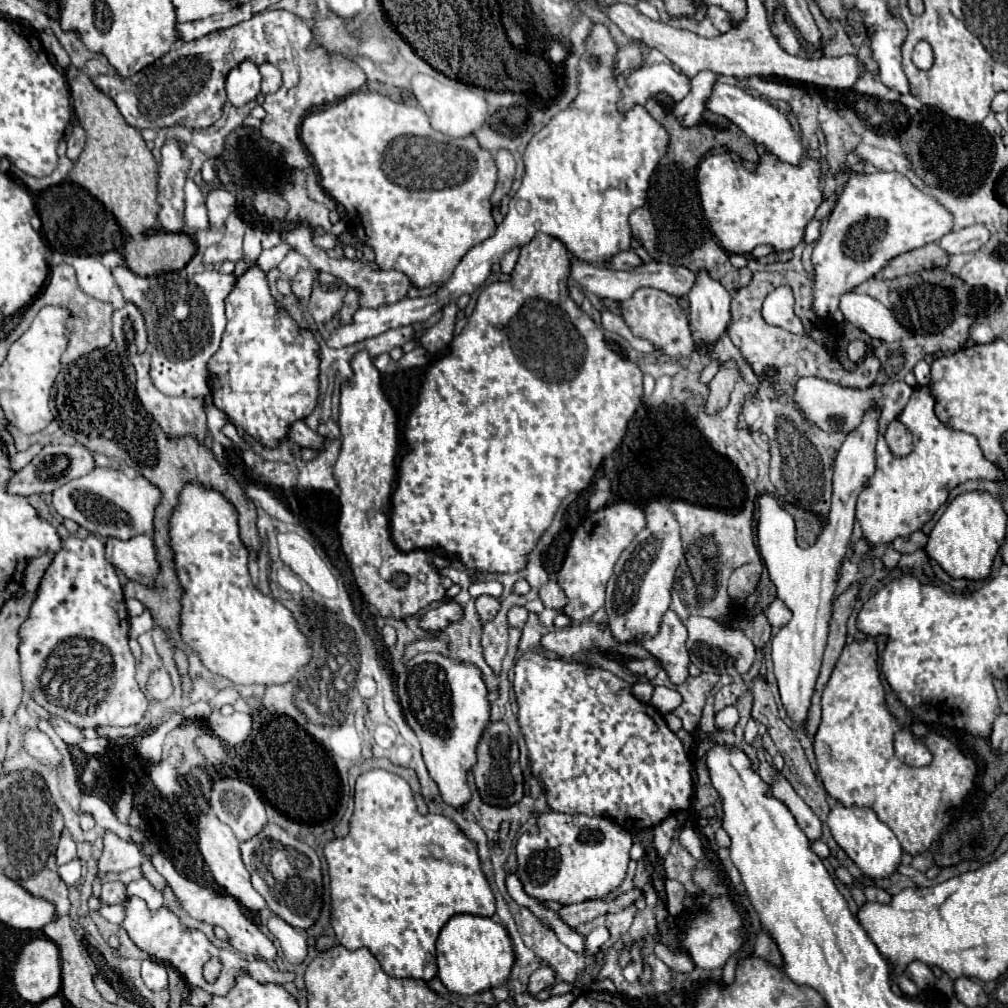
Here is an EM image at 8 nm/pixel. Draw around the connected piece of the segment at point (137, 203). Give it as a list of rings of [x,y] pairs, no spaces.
[[[70,66],[66,80],[76,118],[86,130],[86,146],[70,172],[72,182],[98,198],[130,236],[140,236],[154,230],[158,222],[158,164],[152,152],[146,148],[144,138],[136,128],[126,124],[116,104],[106,94],[96,90],[84,72]]]

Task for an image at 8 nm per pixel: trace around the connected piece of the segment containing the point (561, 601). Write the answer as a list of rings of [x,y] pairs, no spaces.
[[[546,582],[540,588],[540,600],[546,608],[554,608],[554,610],[562,610],[566,604],[566,596],[562,592],[562,588],[558,586],[558,582]]]

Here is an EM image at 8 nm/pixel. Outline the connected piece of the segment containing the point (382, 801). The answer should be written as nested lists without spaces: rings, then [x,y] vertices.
[[[370,770],[358,776],[356,780],[356,794],[354,794],[354,816],[350,822],[350,832],[346,838],[336,838],[332,842],[326,844],[324,848],[324,856],[328,860],[328,868],[330,868],[330,892],[332,892],[332,926],[336,932],[336,938],[342,946],[346,946],[348,950],[358,950],[358,948],[368,948],[374,958],[380,962],[382,970],[388,976],[396,976],[396,978],[416,978],[416,980],[424,980],[430,982],[436,972],[436,938],[442,930],[442,926],[454,916],[454,914],[476,914],[476,916],[494,916],[496,912],[496,902],[494,902],[494,894],[486,882],[486,876],[482,874],[480,868],[480,858],[478,858],[478,850],[476,844],[446,816],[442,814],[426,814],[422,816],[416,810],[416,802],[412,798],[412,790],[408,786],[408,782],[402,776],[396,776],[392,772],[386,770]]]

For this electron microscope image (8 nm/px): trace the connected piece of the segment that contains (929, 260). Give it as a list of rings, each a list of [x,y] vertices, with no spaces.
[[[926,244],[918,250],[910,250],[906,254],[900,254],[898,258],[892,258],[890,262],[886,262],[886,266],[874,278],[892,280],[892,278],[898,278],[904,274],[926,270],[926,268],[944,266],[946,262],[948,262],[948,254],[942,252],[942,248],[938,244]]]

